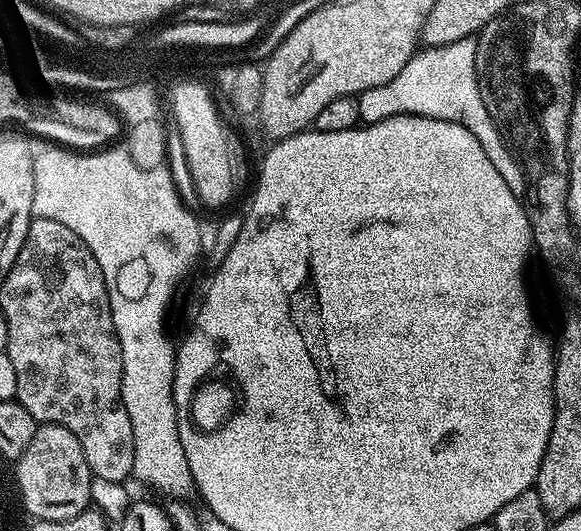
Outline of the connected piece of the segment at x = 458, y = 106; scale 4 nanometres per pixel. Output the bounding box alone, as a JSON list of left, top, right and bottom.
[357,36,525,195]

